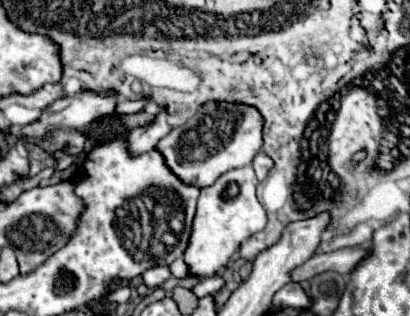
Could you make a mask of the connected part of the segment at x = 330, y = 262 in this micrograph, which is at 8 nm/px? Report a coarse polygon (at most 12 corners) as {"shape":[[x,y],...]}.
{"shape":[[364,245],[312,255],[292,271],[302,283],[324,271],[352,273],[368,257]]}

